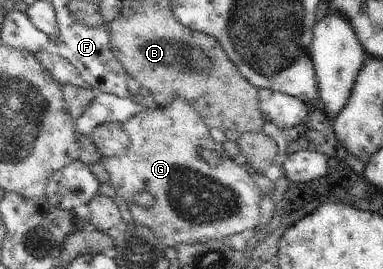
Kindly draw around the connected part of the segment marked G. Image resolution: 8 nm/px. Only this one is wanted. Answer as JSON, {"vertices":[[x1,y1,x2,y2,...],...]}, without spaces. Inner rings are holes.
{"vertices":[[176,96,164,107,145,108,123,123,123,127,129,136,128,148,112,158,102,160,110,175,108,183,128,203,134,223,148,226,152,234,160,239,162,247,203,243,212,239,225,241,234,234,251,235,254,232,261,218,260,200,263,194,260,187,240,163,234,162,222,150,223,147,210,138,208,125,186,100],[143,191,150,192,154,197,154,204,150,208,144,208,134,200,134,196]]}

